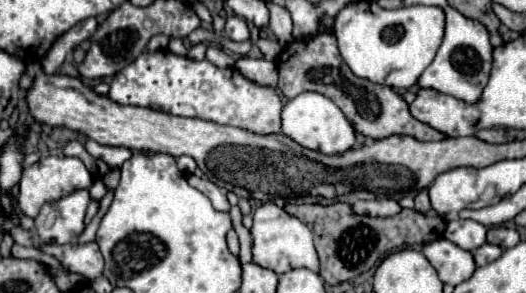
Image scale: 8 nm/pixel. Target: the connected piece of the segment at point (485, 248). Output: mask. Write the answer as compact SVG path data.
M485 243L485 245L481 245L479 249L473 251L473 259L475 259L477 265L487 265L487 263L495 261L501 253L503 253L501 247L495 247L495 245L491 245L491 243Z

